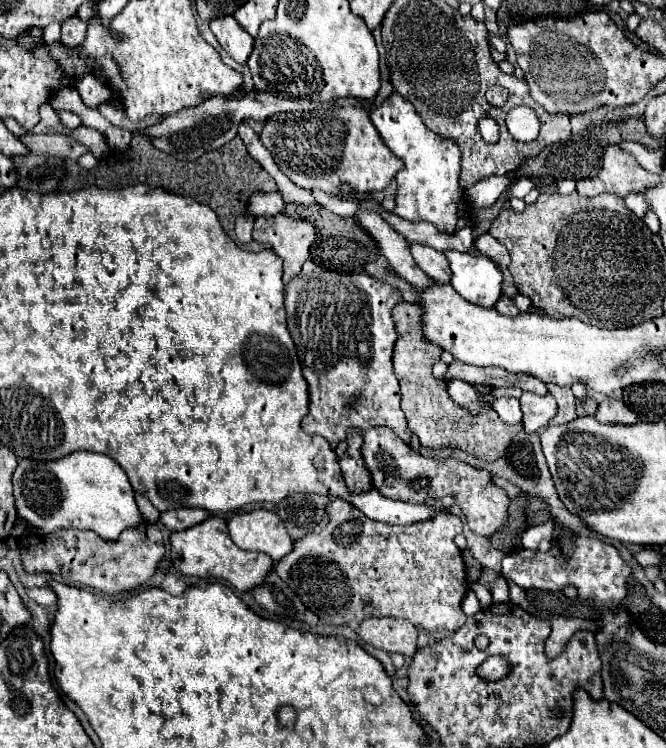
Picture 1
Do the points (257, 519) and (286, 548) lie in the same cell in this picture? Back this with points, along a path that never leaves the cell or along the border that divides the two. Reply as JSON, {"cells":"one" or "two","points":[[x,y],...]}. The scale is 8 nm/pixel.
{"cells":"one","points":[[278,549]]}

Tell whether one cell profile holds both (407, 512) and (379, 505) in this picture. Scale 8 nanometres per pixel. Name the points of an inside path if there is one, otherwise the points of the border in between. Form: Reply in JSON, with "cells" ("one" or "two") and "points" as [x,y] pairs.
{"cells":"one","points":[[393,509]]}

